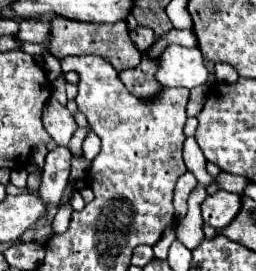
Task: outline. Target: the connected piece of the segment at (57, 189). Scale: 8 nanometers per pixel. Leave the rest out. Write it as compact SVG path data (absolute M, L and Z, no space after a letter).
M56 147L46 155L42 185L40 185L40 193L44 199L58 201L62 197L70 175L70 161L72 161L72 155L66 147Z

